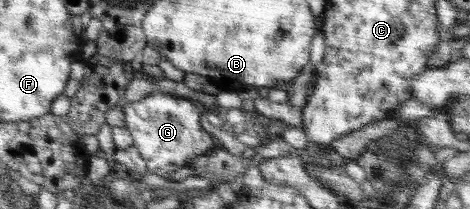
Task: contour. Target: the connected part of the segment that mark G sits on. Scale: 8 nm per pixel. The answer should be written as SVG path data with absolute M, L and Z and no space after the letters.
M154 90L141 100L123 106L125 127L133 138L133 146L146 161L150 173L168 179L173 172L186 166L188 160L206 154L215 148L216 138L200 125L203 109L189 99L169 95L162 90Z

